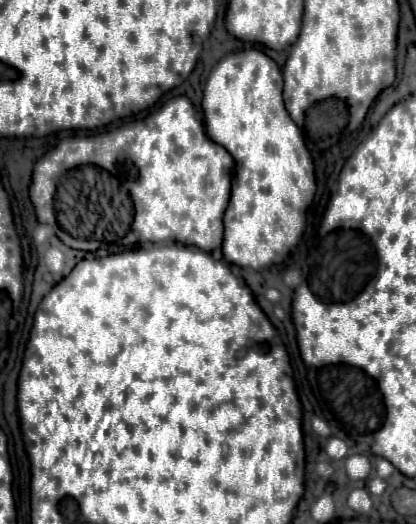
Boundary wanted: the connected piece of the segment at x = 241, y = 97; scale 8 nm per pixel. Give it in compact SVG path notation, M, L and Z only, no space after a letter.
M256 48L222 58L206 80L202 110L208 138L224 146L236 162L230 204L224 214L224 260L228 264L252 270L262 270L278 264L286 254L286 246L292 246L300 240L302 226L306 224L306 208L316 192L312 158L304 146L304 138L298 126L292 122L284 108L280 68L274 60Z

